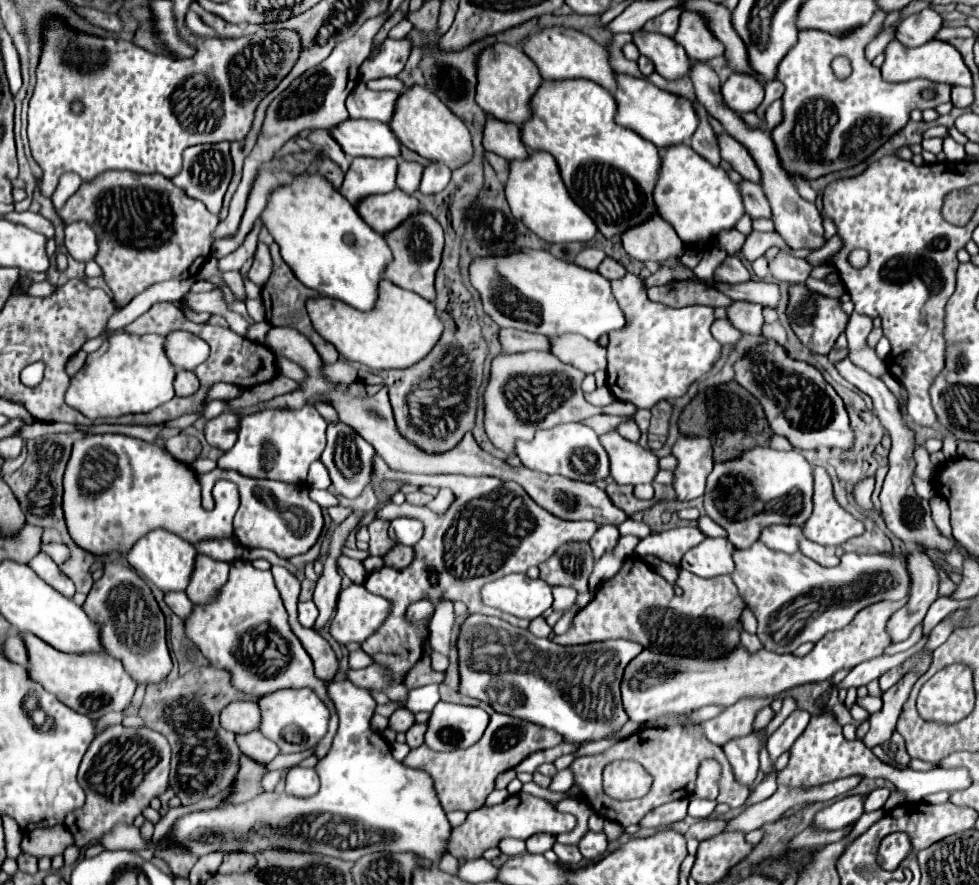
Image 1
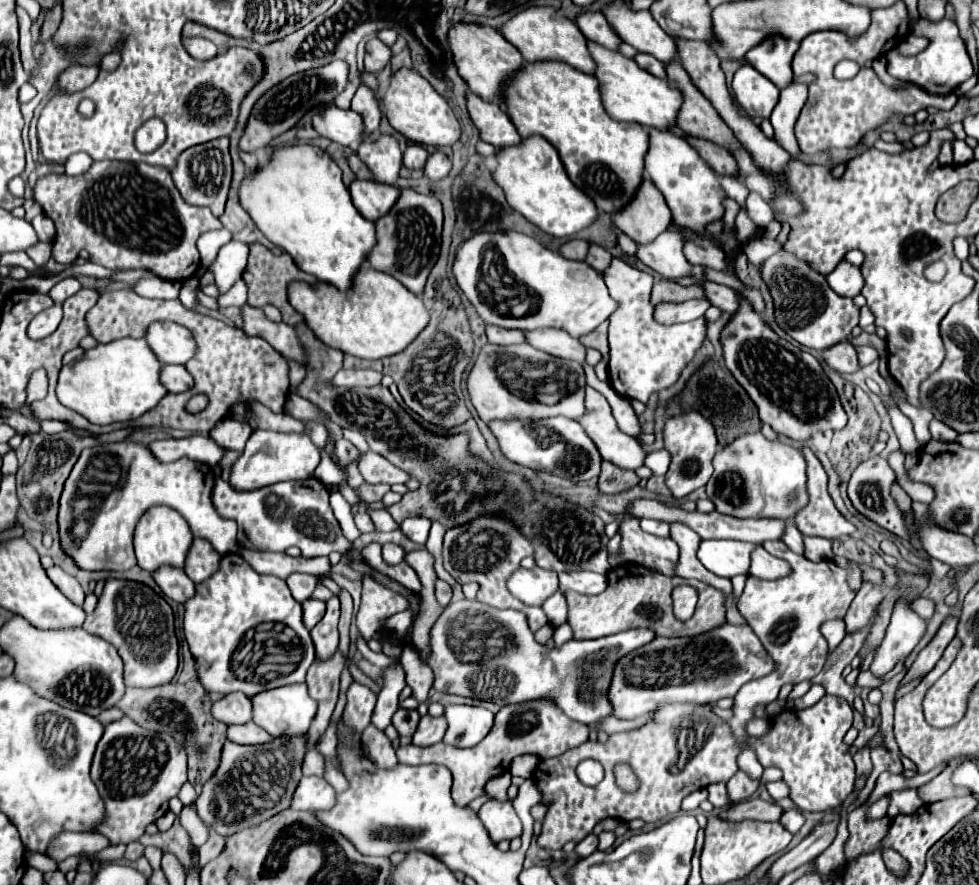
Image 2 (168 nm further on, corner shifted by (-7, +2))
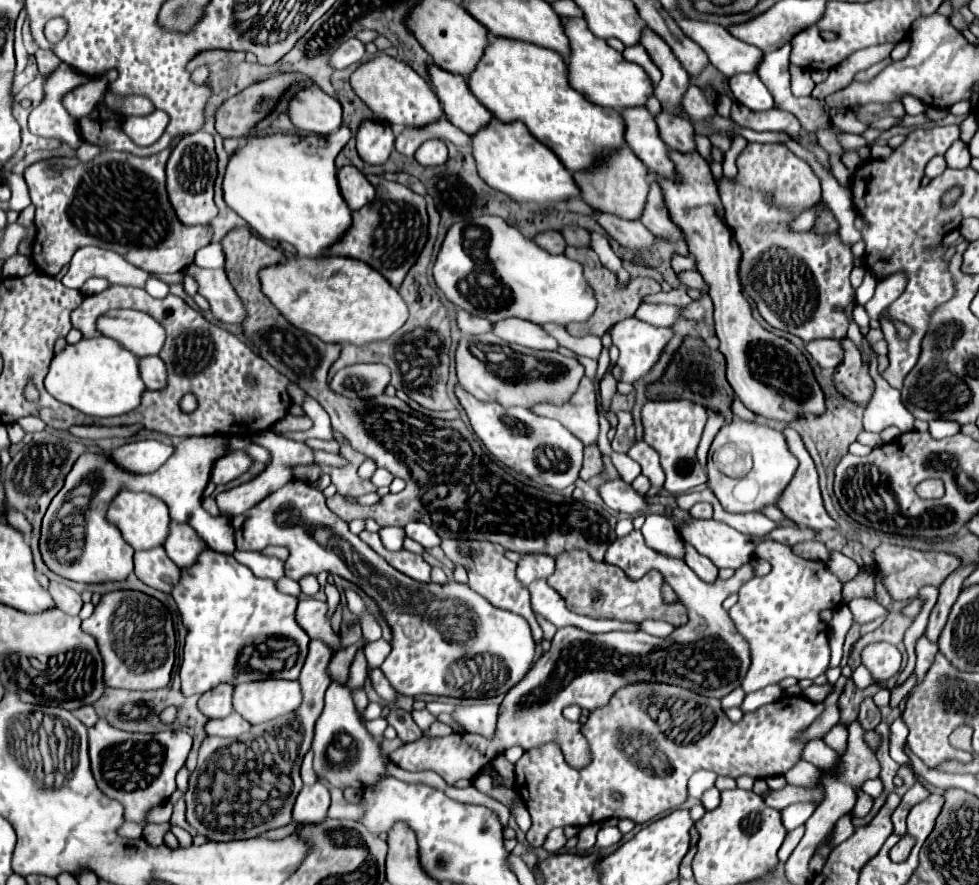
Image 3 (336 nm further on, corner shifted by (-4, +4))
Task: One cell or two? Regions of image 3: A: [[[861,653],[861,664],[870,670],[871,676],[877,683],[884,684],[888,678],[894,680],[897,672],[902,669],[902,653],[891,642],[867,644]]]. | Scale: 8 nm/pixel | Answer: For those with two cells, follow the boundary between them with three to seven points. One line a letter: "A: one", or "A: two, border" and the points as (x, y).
A: one

